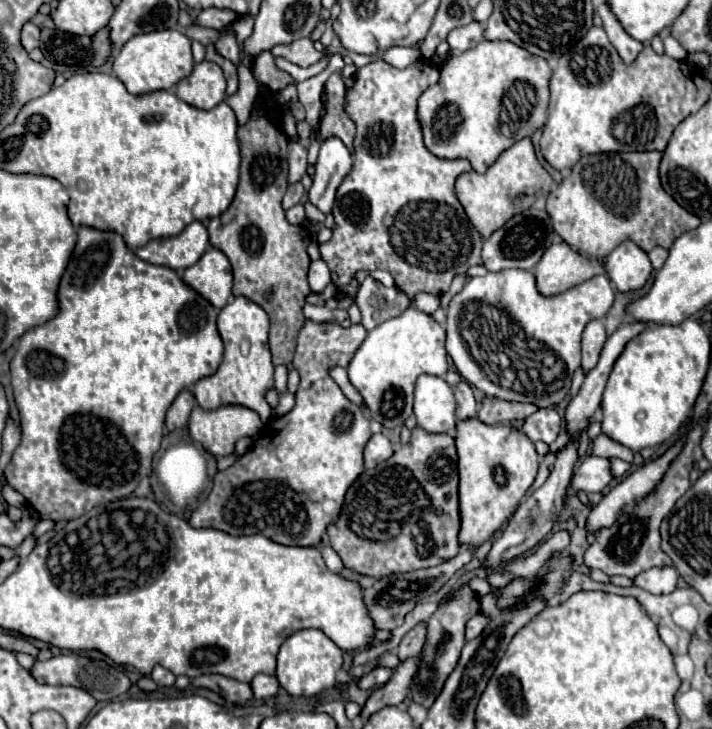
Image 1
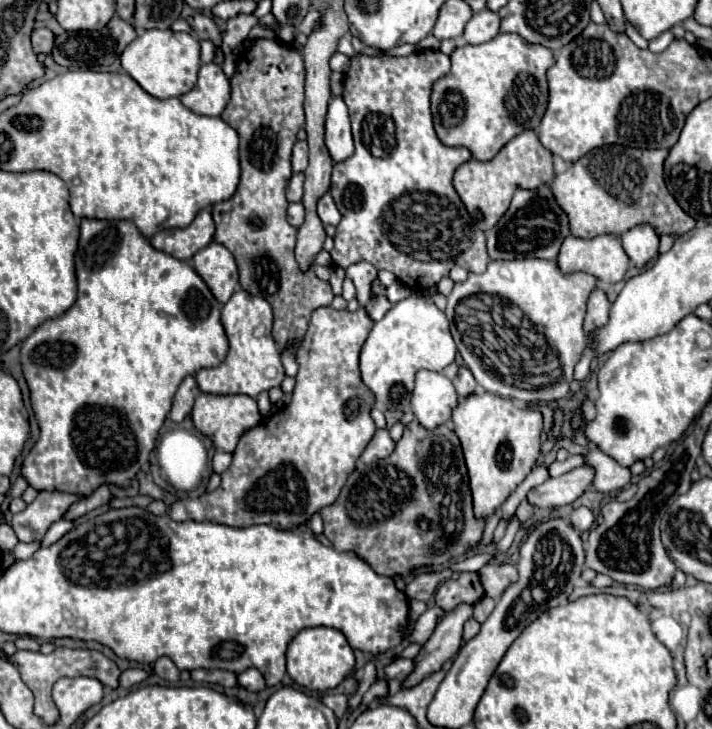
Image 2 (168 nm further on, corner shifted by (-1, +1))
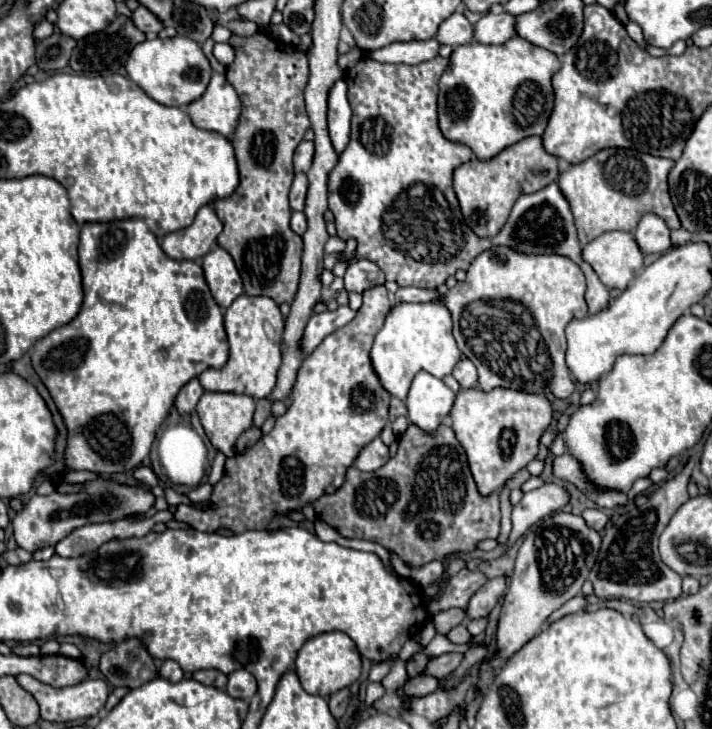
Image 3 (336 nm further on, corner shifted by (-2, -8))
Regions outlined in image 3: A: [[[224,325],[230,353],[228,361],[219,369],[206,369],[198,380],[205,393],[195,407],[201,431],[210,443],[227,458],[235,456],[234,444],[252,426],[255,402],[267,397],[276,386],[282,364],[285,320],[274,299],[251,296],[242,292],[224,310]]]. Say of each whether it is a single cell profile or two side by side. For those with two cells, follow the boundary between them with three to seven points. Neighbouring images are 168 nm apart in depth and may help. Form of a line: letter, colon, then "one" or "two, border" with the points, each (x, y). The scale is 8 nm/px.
A: two, border (205, 391), (244, 392), (256, 399)

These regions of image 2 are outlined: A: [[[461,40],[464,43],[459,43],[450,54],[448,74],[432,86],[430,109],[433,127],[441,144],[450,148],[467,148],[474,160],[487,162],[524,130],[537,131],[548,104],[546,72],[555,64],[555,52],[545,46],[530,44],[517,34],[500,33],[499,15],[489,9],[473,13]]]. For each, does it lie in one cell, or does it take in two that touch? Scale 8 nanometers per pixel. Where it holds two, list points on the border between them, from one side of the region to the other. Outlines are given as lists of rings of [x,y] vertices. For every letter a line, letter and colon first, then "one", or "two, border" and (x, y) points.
A: two, border (500, 33), (482, 43), (464, 43)

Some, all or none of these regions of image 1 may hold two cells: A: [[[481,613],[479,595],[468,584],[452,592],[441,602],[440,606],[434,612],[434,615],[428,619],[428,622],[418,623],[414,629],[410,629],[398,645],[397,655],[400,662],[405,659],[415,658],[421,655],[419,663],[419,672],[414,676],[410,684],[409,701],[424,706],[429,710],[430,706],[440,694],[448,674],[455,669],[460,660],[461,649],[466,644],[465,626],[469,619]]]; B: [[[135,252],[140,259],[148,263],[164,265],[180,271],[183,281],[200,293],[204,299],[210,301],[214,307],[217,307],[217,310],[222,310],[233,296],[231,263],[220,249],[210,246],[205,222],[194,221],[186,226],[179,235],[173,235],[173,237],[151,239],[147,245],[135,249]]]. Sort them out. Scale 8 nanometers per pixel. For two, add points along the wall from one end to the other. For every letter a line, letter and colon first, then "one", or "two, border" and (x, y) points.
A: two, border (427, 623), (426, 639), (420, 652), (421, 654)
B: two, border (209, 245), (191, 265), (180, 271)

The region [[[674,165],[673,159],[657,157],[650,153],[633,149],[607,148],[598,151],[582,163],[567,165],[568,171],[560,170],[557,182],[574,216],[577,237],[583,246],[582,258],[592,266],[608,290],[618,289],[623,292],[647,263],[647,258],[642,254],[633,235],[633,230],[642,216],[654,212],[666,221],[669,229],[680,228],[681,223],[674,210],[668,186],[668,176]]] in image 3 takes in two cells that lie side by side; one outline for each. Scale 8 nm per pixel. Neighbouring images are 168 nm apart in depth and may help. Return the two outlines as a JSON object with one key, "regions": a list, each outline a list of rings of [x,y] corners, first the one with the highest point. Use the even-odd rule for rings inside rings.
{"regions":[[[[607,148],[582,163],[567,165],[568,171],[560,170],[557,182],[572,210],[577,237],[582,246],[608,231],[633,232],[646,213],[654,212],[662,217],[671,230],[680,228],[668,186],[668,176],[674,165],[673,159],[650,153]]],[[[618,230],[602,233],[602,235],[584,245],[582,258],[592,266],[592,269],[598,274],[598,278],[608,290],[618,289],[620,292],[623,292],[627,285],[642,272],[647,263],[647,258],[639,249],[633,232]]]]}

